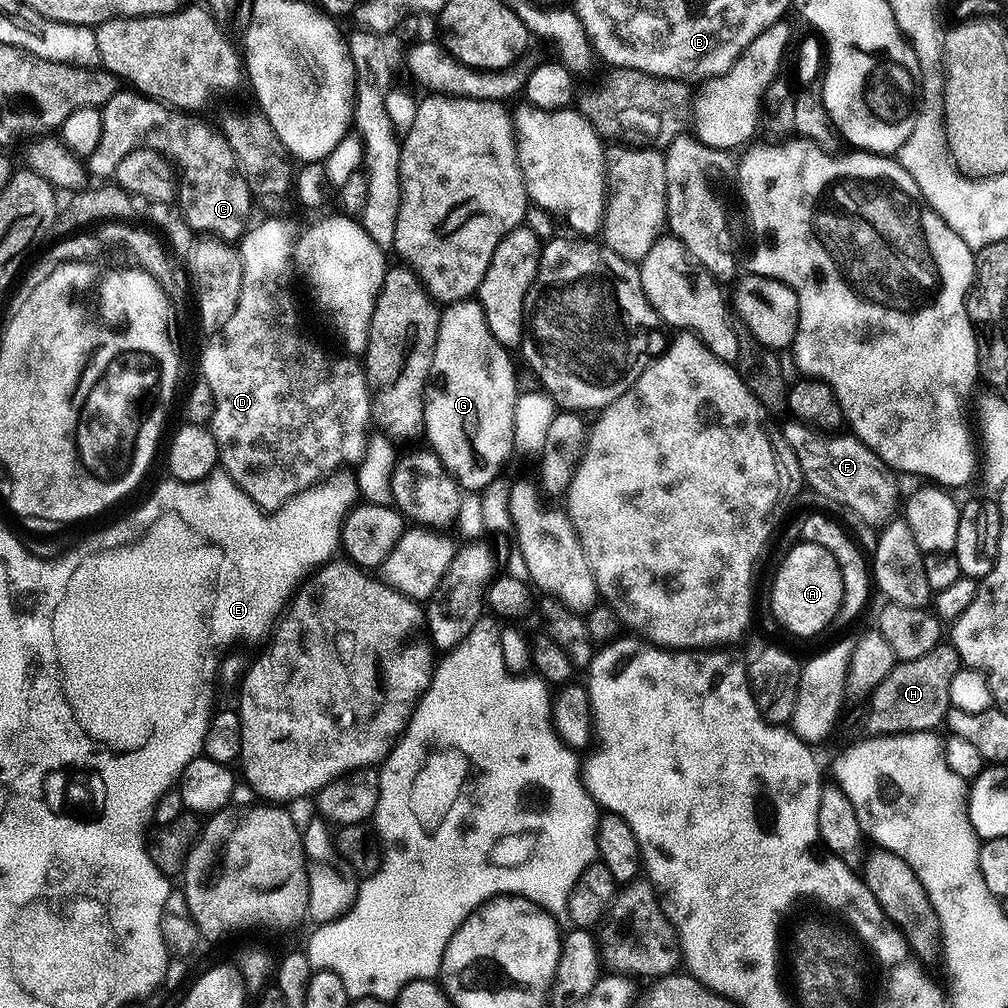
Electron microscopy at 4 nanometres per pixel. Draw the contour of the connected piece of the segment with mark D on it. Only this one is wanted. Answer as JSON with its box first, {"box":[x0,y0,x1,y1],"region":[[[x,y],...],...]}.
{"box":[200,220,372,512],"region":[[[264,220],[261,224],[253,223],[238,241],[238,251],[242,262],[242,294],[238,294],[238,306],[222,330],[211,337],[200,356],[200,372],[203,383],[210,386],[214,394],[214,414],[210,421],[212,437],[218,446],[219,467],[240,487],[259,508],[265,512],[276,512],[291,496],[297,496],[302,490],[319,484],[321,480],[333,475],[341,467],[355,466],[360,463],[364,447],[370,435],[372,419],[372,398],[367,375],[355,359],[340,354],[340,357],[327,356],[312,340],[307,340],[300,333],[300,316],[296,313],[296,300],[292,297],[292,276],[294,277],[294,231],[284,220]]]}

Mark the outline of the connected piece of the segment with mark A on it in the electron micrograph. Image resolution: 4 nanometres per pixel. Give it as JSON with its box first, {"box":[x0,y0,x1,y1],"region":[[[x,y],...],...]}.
{"box":[772,542,842,636],"region":[[[797,542],[787,551],[772,576],[772,617],[792,636],[816,636],[833,627],[842,606],[842,570],[826,546]]]}

